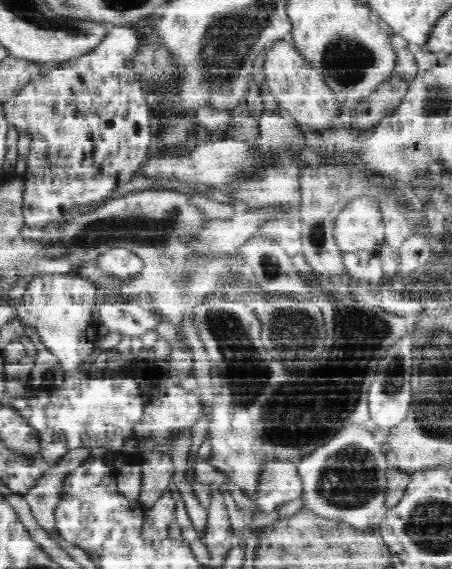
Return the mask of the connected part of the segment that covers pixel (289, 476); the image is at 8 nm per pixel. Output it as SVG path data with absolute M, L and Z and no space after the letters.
M293 461L275 462L262 469L261 485L255 501L243 495L236 484L229 482L229 490L239 508L243 509L244 516L251 518L253 514L271 512L279 506L299 499L303 493L301 477L297 471L297 464Z

